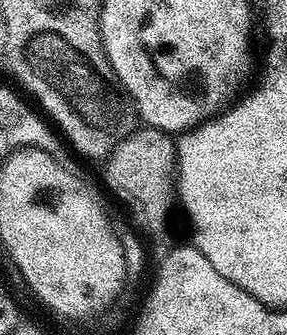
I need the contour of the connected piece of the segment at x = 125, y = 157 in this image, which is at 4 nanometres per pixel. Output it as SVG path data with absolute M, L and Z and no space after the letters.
M140 126L128 133L106 156L103 179L107 187L131 210L135 223L143 231L159 231L177 203L177 143L168 132Z

